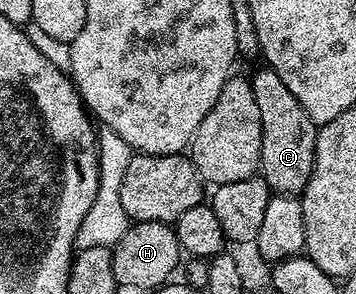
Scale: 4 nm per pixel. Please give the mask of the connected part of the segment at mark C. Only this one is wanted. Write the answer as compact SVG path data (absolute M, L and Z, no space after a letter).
M267 65L261 71L250 75L254 89L254 101L258 104L258 113L262 116L262 149L260 150L259 174L266 181L269 192L277 195L303 195L310 175L314 173L314 153L316 152L316 132L318 125L298 105L298 97L286 89L282 77Z

